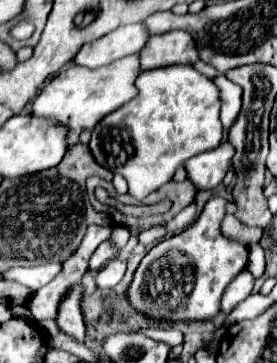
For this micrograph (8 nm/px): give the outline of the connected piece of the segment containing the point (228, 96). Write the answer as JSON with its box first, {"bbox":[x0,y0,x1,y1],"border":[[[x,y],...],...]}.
{"bbox":[214,76,242,130],"border":[[[218,76],[214,78],[214,84],[218,84],[220,88],[220,100],[222,100],[222,124],[224,130],[230,130],[230,126],[236,122],[238,114],[240,114],[240,106],[242,106],[242,88],[238,88],[238,84],[230,82],[226,76]]]}

